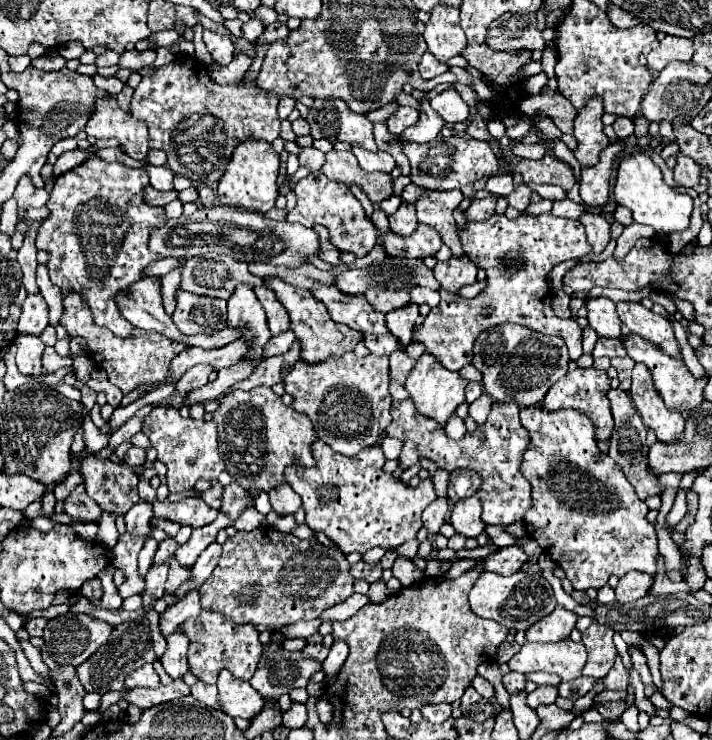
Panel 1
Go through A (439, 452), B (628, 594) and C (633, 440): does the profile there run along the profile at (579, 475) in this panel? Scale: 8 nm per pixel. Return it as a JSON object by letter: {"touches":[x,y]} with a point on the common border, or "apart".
{"A":{"touches":[520,463]},"B":{"touches":[637,571]},"C":{"touches":[625,477]}}

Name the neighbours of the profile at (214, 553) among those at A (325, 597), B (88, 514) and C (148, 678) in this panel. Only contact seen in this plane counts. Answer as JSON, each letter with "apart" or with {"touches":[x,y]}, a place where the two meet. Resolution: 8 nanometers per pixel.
{"A":{"touches":[214,567]},"B":"apart","C":"apart"}

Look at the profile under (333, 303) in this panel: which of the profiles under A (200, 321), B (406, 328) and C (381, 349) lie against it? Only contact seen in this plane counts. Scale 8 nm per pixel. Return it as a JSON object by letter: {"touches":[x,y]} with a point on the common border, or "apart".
{"A":"apart","B":{"touches":[384,324]},"C":{"touches":[376,333]}}

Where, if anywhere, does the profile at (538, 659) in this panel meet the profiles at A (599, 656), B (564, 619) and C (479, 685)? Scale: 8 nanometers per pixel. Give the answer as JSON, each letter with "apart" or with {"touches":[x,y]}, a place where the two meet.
{"A":{"touches":[586,657]},"B":{"touches":[548,641]},"C":"apart"}

